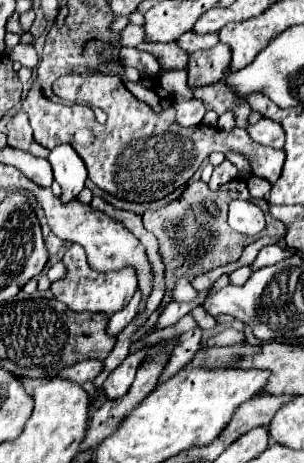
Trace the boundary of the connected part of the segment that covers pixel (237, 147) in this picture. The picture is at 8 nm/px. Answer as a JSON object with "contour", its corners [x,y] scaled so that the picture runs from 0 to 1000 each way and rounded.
{"contour":[[[211,162],[178,175],[171,192],[184,210],[217,218],[250,218],[283,231],[329,231],[355,248],[355,261],[342,270],[316,266],[303,235],[243,235],[171,222],[132,201],[132,188],[112,175],[72,222],[72,235],[92,244],[112,279],[112,305],[158,322],[230,309],[283,352],[289,387],[388,430],[447,438],[533,430],[612,400],[664,348],[704,326],[796,330],[822,348],[836,378],[888,395],[908,395],[928,374],[934,326],[842,313],[809,283],[783,274],[763,283],[730,283],[684,270],[605,279],[572,257],[572,231],[500,240],[480,222],[454,218],[382,162]]]}

